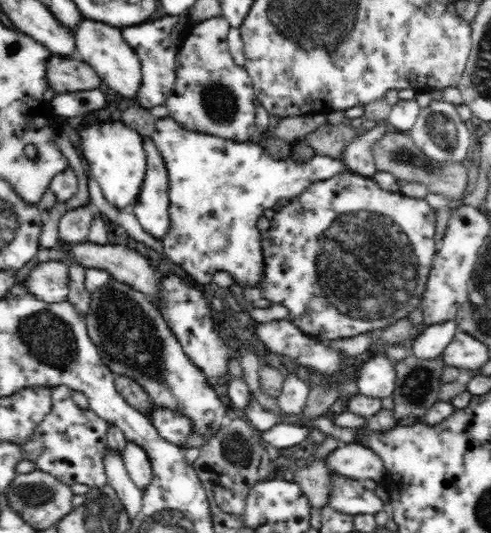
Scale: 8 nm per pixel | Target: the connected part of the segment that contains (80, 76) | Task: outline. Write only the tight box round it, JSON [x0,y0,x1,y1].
[47,54,100,94]

